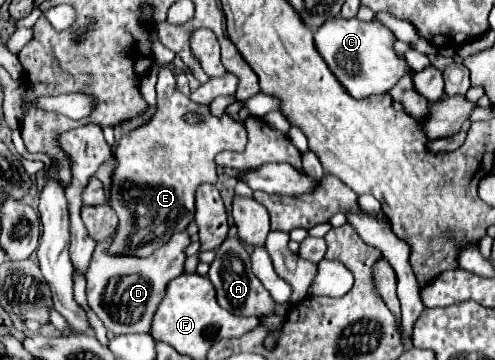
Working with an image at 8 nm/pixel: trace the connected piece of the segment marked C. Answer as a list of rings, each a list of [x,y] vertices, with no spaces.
[[[333,18],[325,22],[315,32],[315,46],[337,80],[345,86],[345,90],[361,100],[371,94],[383,94],[397,84],[399,78],[413,74],[411,66],[405,58],[397,56],[393,50],[395,34],[379,20],[363,22],[359,18]]]

